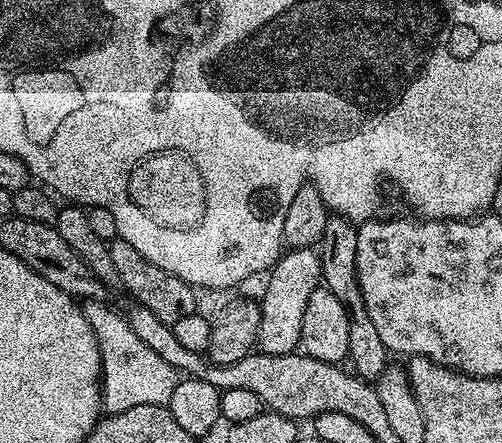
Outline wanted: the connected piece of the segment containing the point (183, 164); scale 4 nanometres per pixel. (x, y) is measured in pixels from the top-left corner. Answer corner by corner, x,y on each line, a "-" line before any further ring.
173,145
150,149
134,160
126,172
126,200
141,212
150,224
169,232
190,232
205,225
209,212
209,188
201,164
194,159
194,153

